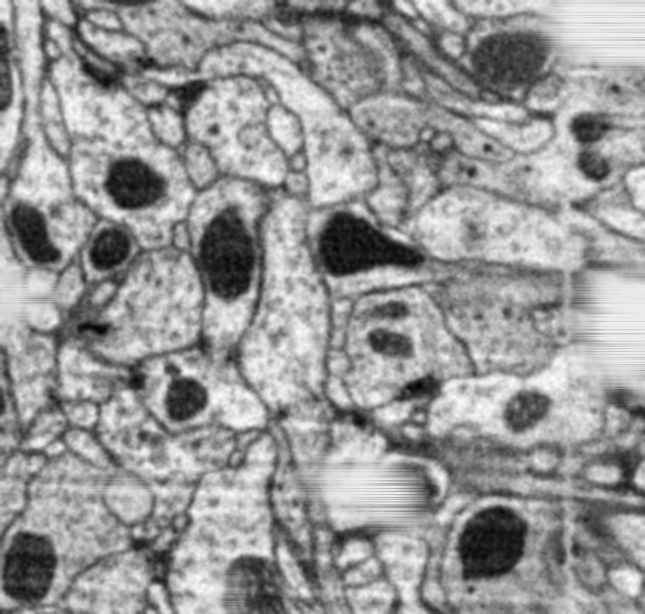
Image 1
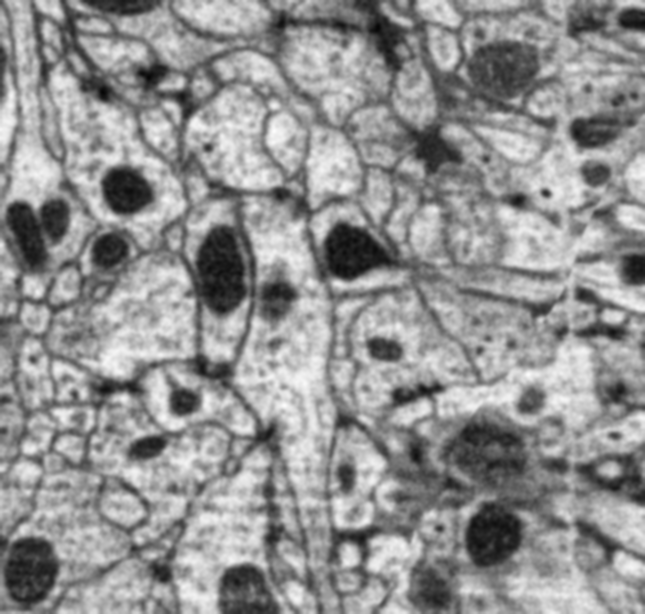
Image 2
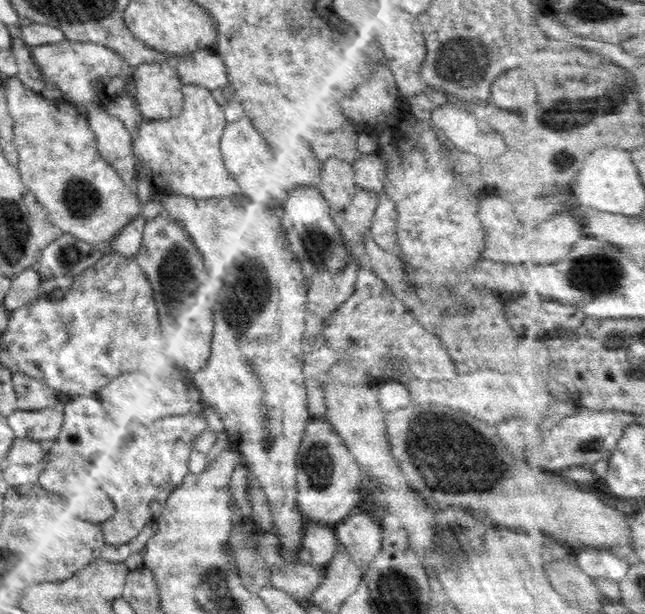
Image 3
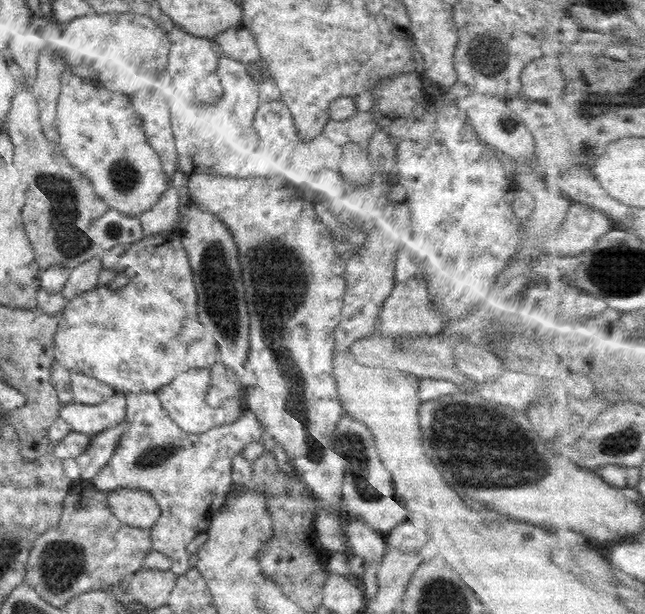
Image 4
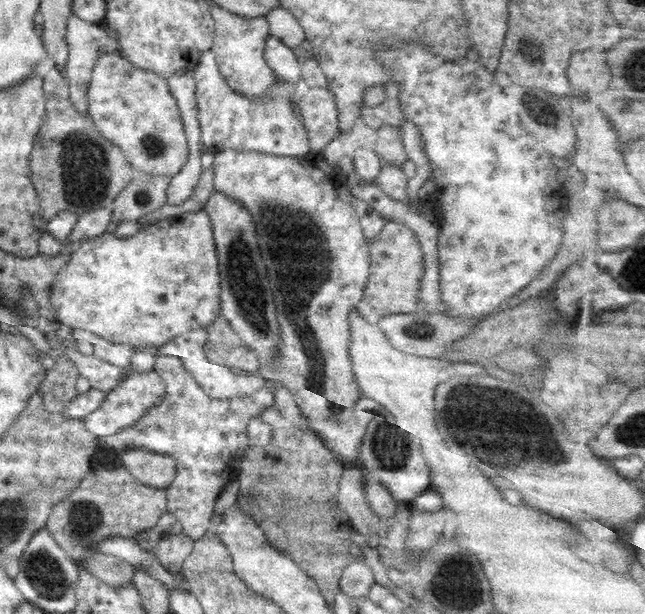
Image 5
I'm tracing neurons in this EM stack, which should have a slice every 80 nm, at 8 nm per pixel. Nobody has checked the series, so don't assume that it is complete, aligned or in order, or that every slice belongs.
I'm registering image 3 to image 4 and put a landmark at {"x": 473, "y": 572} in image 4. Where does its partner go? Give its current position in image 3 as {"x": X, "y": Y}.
{"x": 445, "y": 576}

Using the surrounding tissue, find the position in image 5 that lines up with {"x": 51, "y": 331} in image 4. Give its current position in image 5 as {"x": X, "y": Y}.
{"x": 55, "y": 281}

